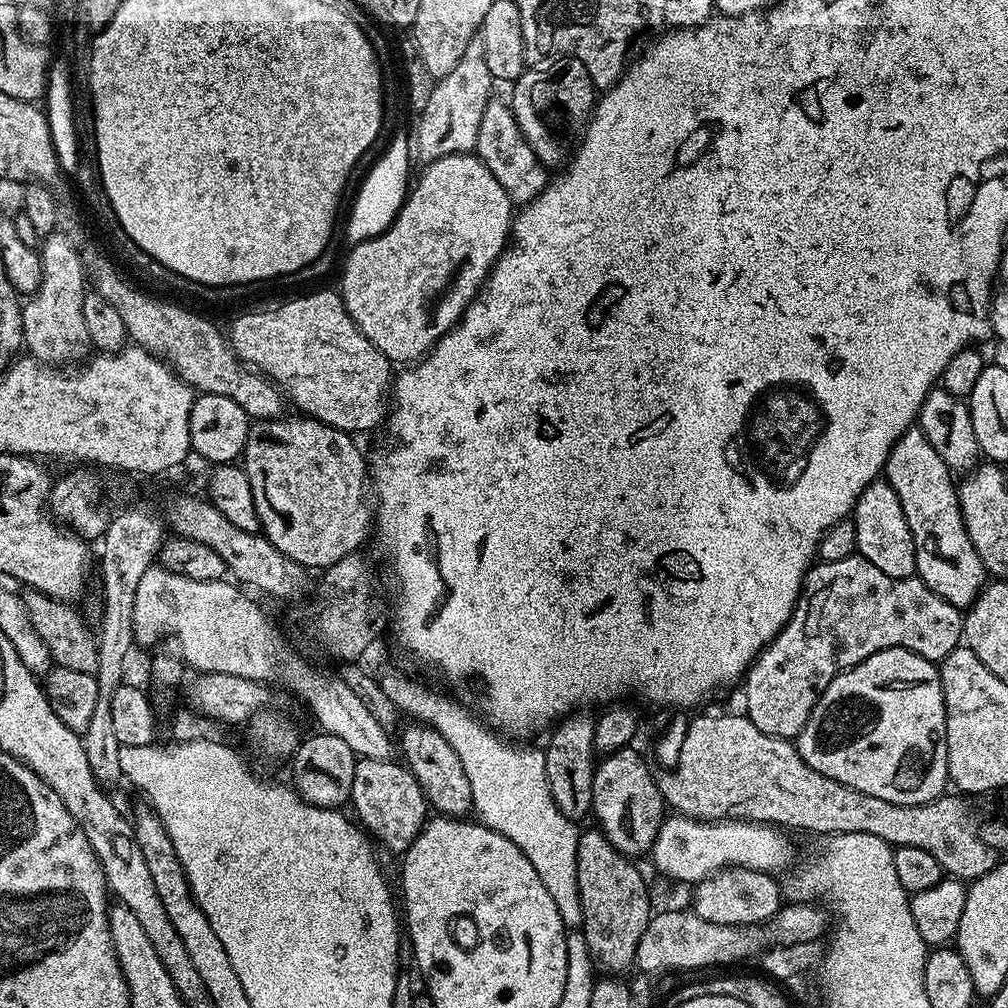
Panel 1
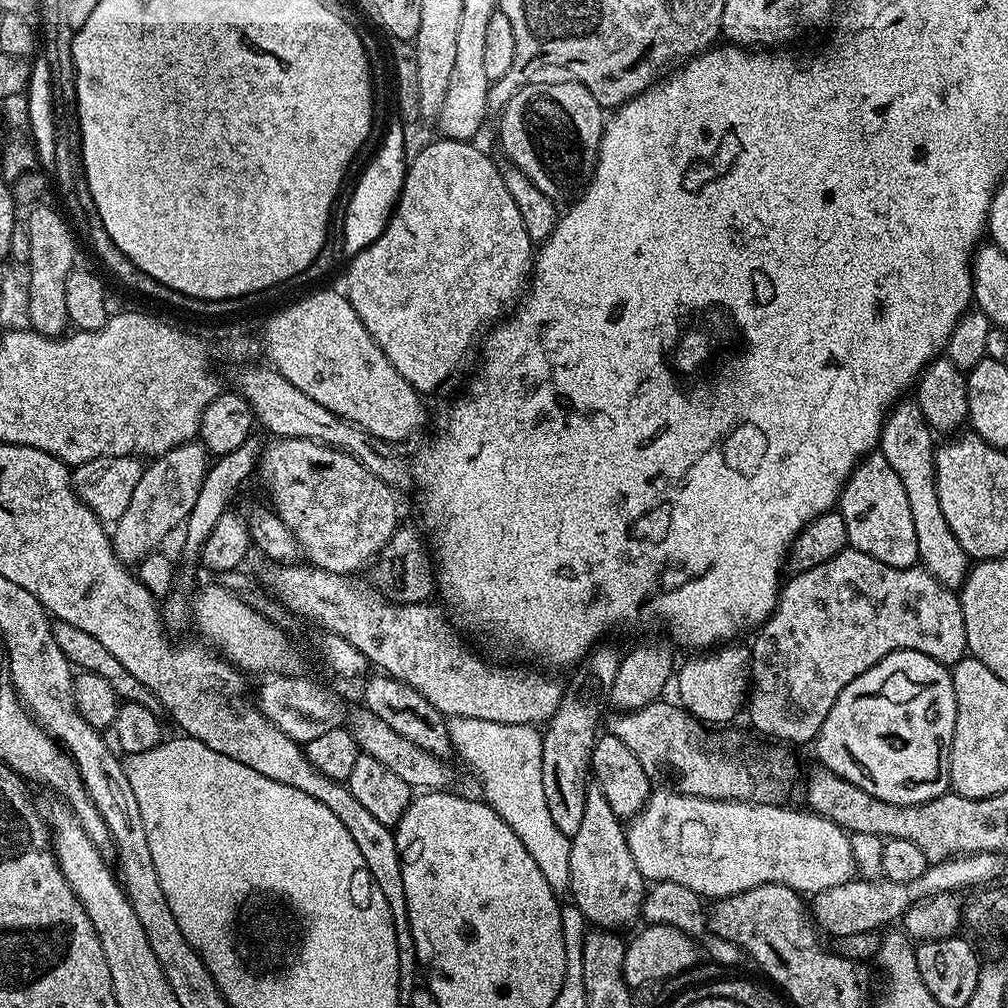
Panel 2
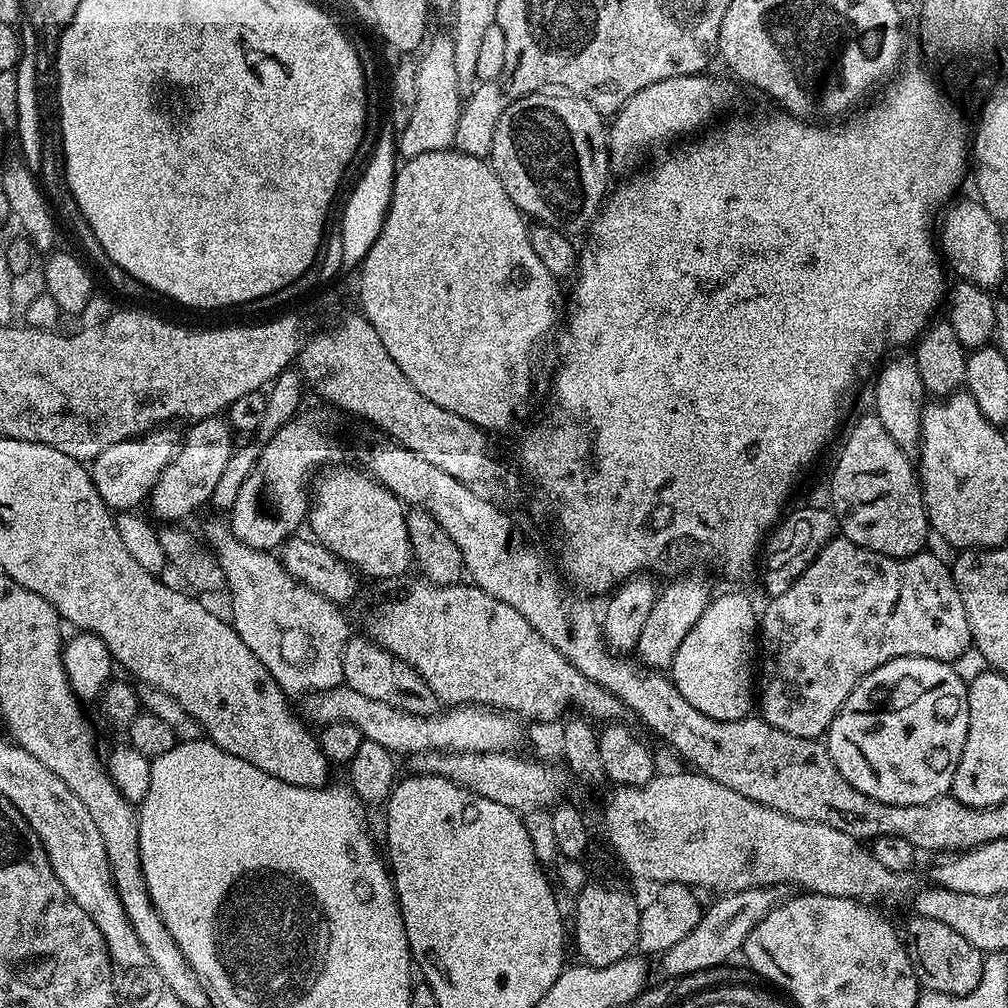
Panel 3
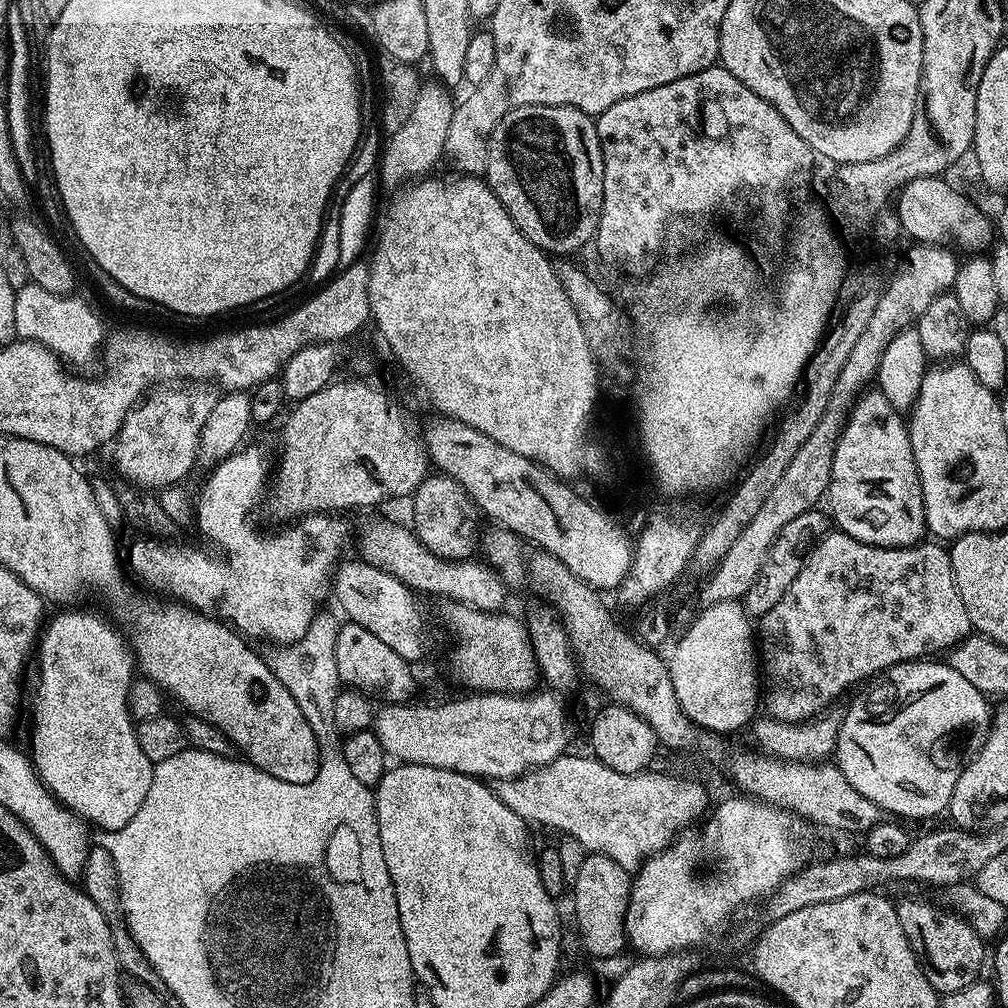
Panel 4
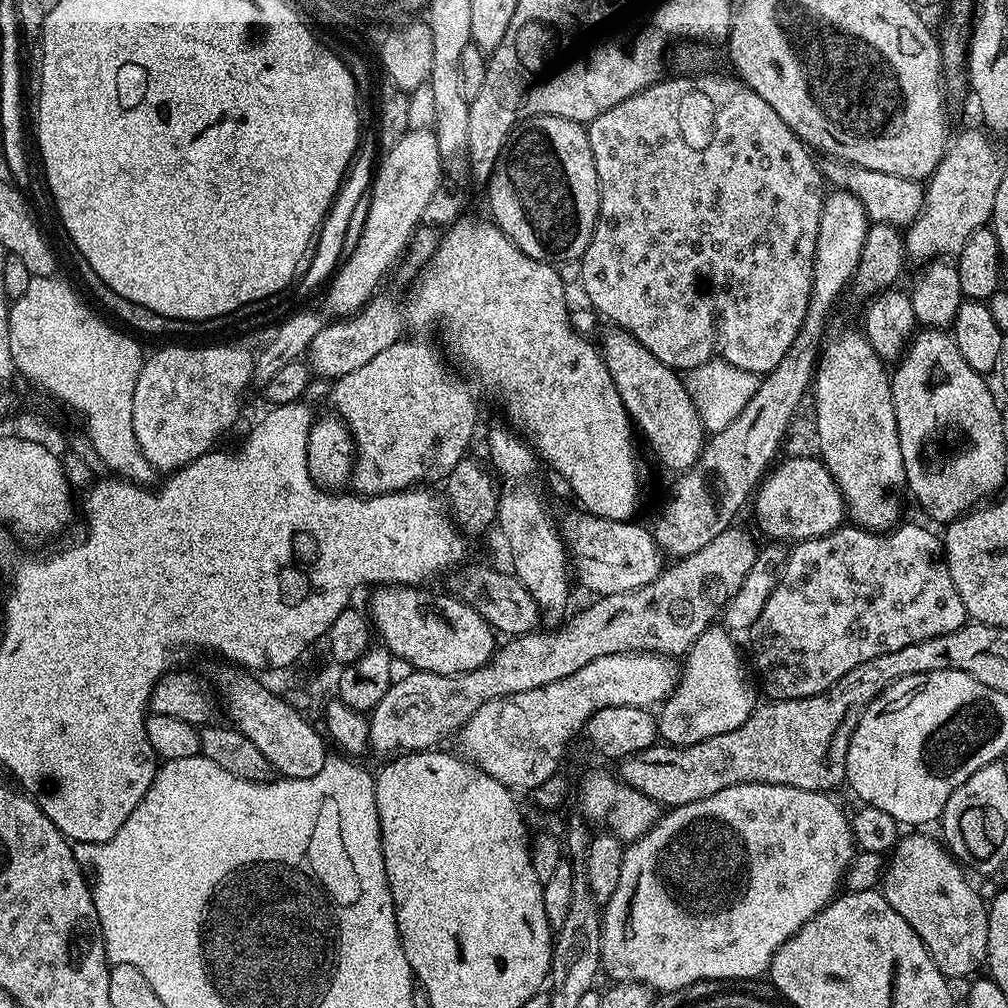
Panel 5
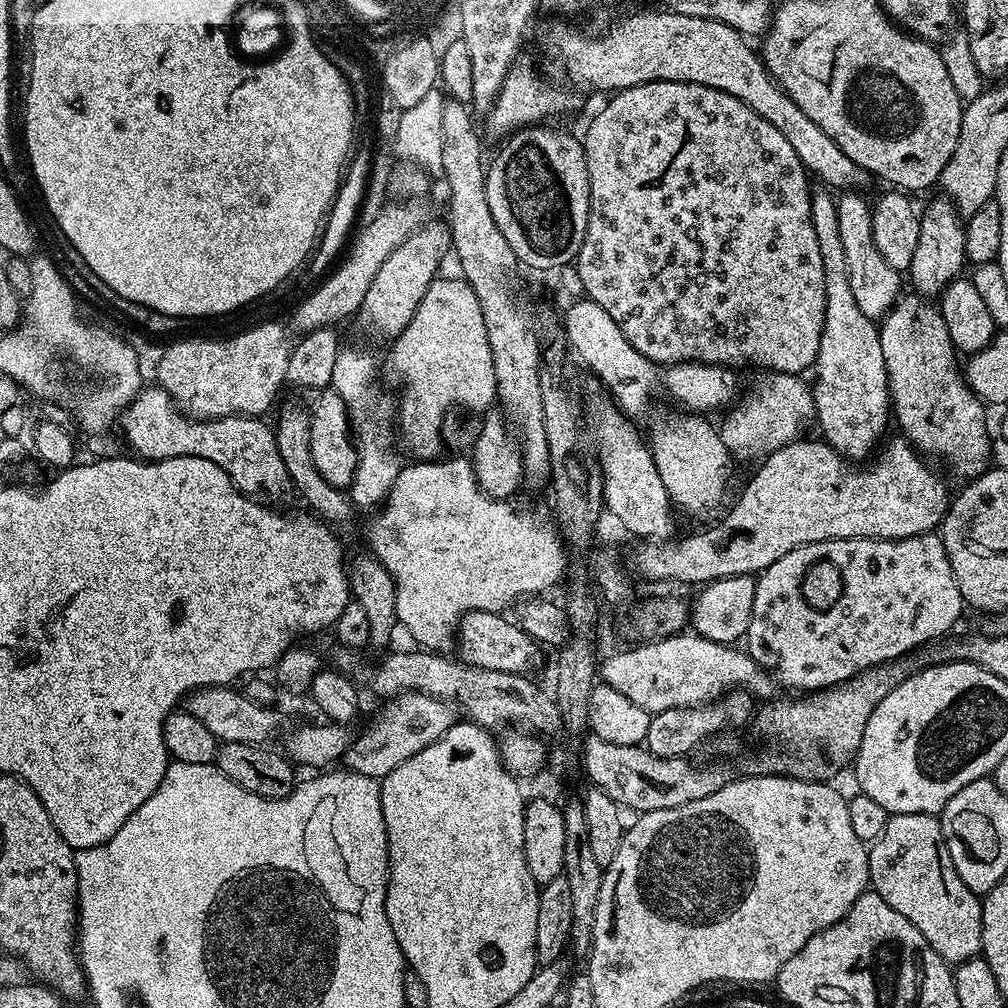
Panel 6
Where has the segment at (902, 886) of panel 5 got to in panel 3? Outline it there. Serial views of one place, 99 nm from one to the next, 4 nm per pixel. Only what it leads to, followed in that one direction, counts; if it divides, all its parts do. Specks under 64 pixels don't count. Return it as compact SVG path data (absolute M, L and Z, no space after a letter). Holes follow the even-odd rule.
M913 915L911 919L912 921L908 924L908 932L912 937L907 937L906 947L917 980L929 992L941 992L951 996L970 994L970 990L974 990L982 978L982 966L984 965L982 953L974 946L970 946L970 942L966 942L966 938L962 938L962 934L950 930L950 926L944 925L943 922L934 922L934 918L918 915Z

